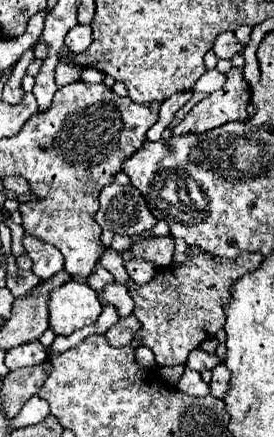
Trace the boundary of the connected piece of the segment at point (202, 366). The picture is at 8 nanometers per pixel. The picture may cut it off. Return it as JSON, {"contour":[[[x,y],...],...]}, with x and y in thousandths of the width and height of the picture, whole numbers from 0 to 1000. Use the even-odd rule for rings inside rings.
{"contour":[[[708,799],[679,826],[679,835],[708,849],[752,849],[752,844],[781,844],[788,835],[803,835],[803,817],[788,808],[752,808],[745,799]]]}

